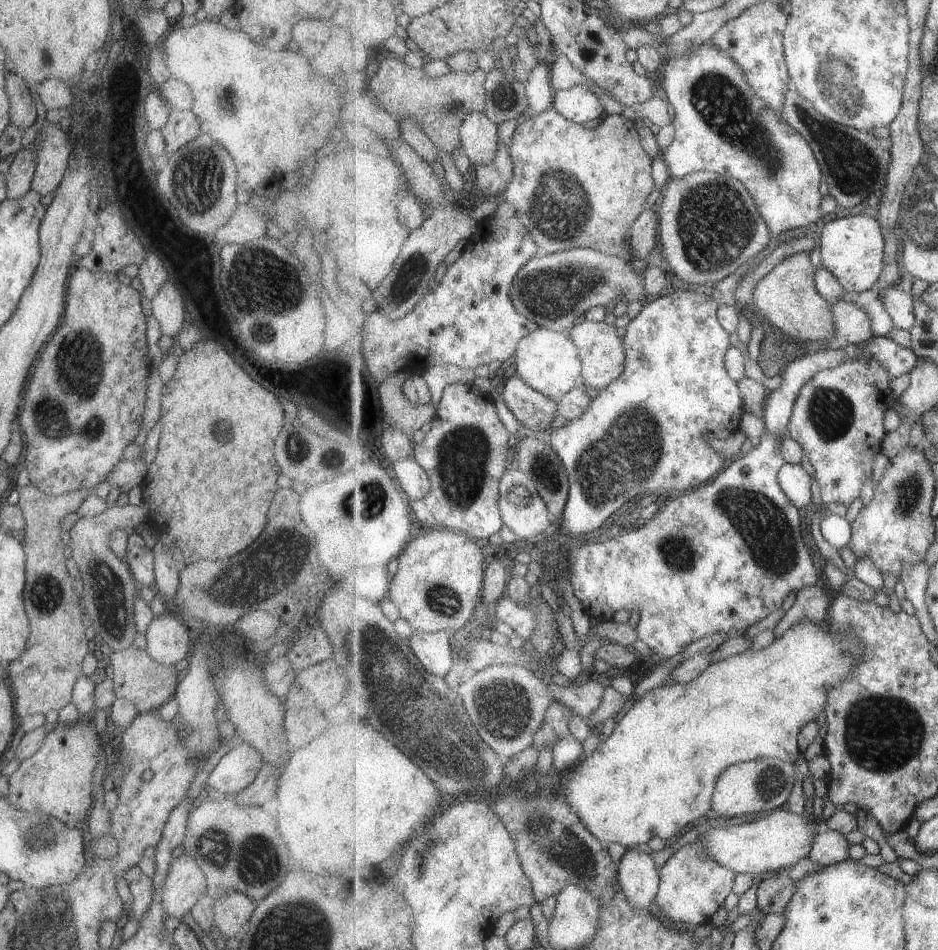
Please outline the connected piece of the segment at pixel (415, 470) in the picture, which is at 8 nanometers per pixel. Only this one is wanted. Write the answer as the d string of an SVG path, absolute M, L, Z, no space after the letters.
M413 456L401 458L397 464L389 467L413 501L423 500L431 492L431 478Z

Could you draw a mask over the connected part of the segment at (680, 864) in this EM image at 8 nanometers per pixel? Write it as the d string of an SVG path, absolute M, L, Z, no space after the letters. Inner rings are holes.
M692 841L679 848L660 870L661 884L653 905L657 916L669 925L696 928L707 923L723 907L725 898L734 892L739 873L703 852L703 844Z

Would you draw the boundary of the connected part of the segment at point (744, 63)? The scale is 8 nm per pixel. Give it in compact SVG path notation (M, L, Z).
M756 2L755 6L749 6L745 12L742 12L737 18L730 20L719 30L713 38L710 38L711 44L725 50L745 72L747 82L751 84L751 88L755 90L755 94L767 104L767 108L771 108L777 116L783 116L783 104L785 104L785 96L787 90L791 88L791 78L789 68L787 66L787 56L785 56L784 36L785 29L789 24L789 15L782 12L781 8L775 2Z

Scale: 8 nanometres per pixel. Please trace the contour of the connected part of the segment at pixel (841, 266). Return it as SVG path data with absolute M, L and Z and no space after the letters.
M868 214L829 218L819 235L821 264L849 293L863 293L877 287L883 273L885 238L881 226Z

